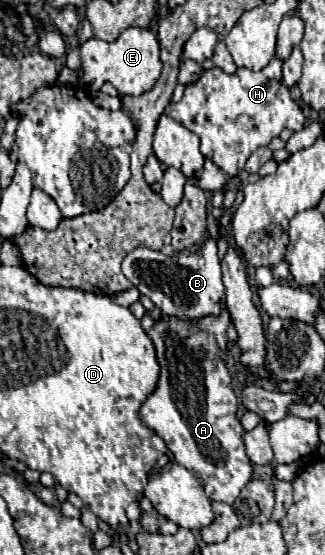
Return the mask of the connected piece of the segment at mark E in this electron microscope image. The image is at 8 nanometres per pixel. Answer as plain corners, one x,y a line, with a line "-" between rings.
128,28
114,42
98,40
96,36
92,36
84,44
80,44
80,60
84,70
82,84
90,92
96,92
104,82
110,82
122,96
144,94
144,90
150,90
156,84
162,70
158,38
148,28

